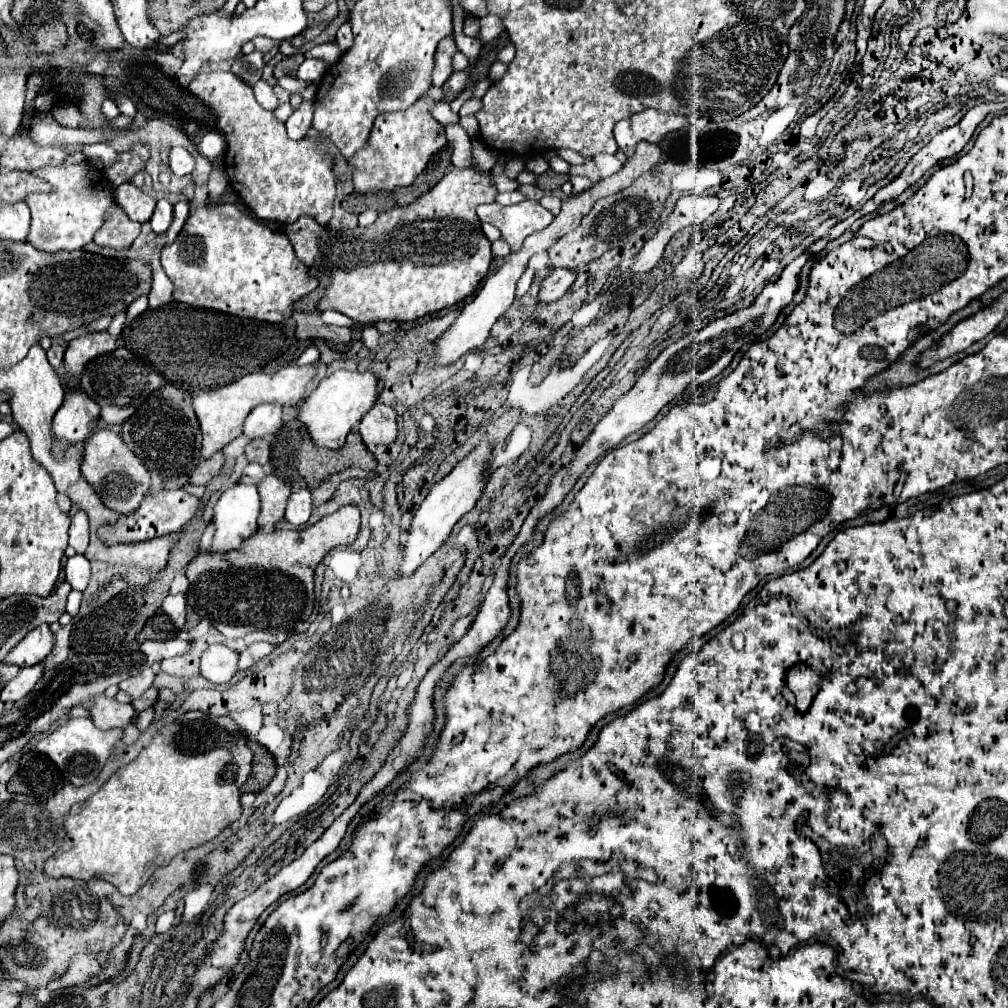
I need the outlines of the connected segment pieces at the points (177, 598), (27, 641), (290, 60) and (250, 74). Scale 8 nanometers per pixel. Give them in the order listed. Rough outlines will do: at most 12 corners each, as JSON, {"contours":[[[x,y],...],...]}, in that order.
{"contours":[[[168,594],[162,610],[172,618],[176,628],[186,620],[184,594]],[[48,624],[28,632],[2,660],[40,664],[54,646]],[[304,54],[282,58],[274,66],[274,78],[292,76]],[[242,54],[232,72],[246,84],[262,78],[262,54]]]}

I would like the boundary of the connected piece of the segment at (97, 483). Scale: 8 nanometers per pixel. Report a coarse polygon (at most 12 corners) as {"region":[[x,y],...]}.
{"region":[[110,430],[86,440],[80,472],[102,504],[134,512],[150,474]]}

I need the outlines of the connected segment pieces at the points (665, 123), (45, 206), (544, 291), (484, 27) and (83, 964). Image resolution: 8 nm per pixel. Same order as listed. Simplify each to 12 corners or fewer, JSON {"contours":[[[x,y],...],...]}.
{"contours":[[[646,108],[616,122],[618,148],[632,156],[638,140],[660,142],[688,126],[682,114]],[[82,162],[34,174],[24,242],[80,250],[116,204],[104,172]],[[554,270],[538,292],[538,302],[554,302],[572,286],[572,270]],[[494,14],[480,18],[478,40],[494,40],[502,32],[502,20]],[[76,954],[68,970],[52,980],[54,990],[80,984],[100,970],[100,964],[90,954]]]}

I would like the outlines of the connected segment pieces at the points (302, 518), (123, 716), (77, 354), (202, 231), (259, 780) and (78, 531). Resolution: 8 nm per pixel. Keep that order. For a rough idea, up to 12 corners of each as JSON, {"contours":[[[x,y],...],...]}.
{"contours":[[[294,486],[284,520],[302,526],[312,512],[310,490]],[[98,694],[88,706],[94,726],[124,728],[134,708]],[[108,332],[74,338],[64,354],[64,370],[80,372],[92,356],[116,350]],[[190,206],[176,302],[282,322],[318,286],[286,234]],[[258,742],[254,752],[252,772],[242,792],[258,792],[272,780],[276,762]],[[82,510],[72,516],[70,546],[84,554],[88,546],[88,516]]]}

